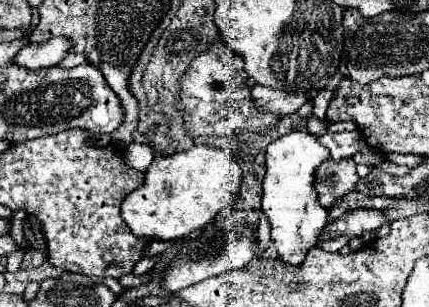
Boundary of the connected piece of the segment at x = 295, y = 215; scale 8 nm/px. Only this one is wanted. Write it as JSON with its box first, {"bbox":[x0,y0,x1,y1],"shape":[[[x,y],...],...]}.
{"bbox":[263,131,329,267],"shape":[[[293,131],[289,135],[279,137],[265,151],[267,173],[265,173],[265,179],[263,179],[263,213],[267,215],[269,225],[271,225],[271,241],[275,243],[277,255],[285,265],[293,265],[293,267],[303,265],[307,251],[319,241],[323,227],[327,225],[327,211],[319,205],[317,193],[313,189],[313,181],[315,181],[313,171],[327,159],[329,159],[329,151],[317,141],[315,135],[303,133],[303,131]]]}

